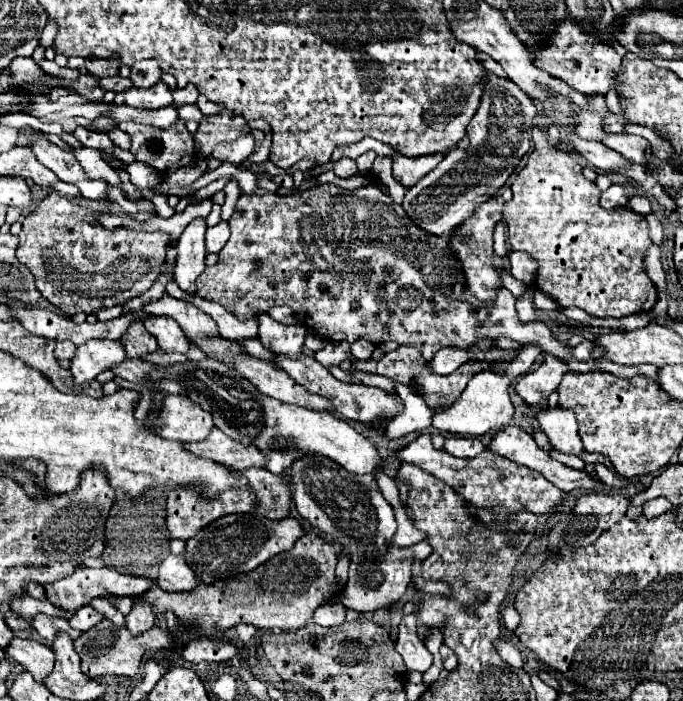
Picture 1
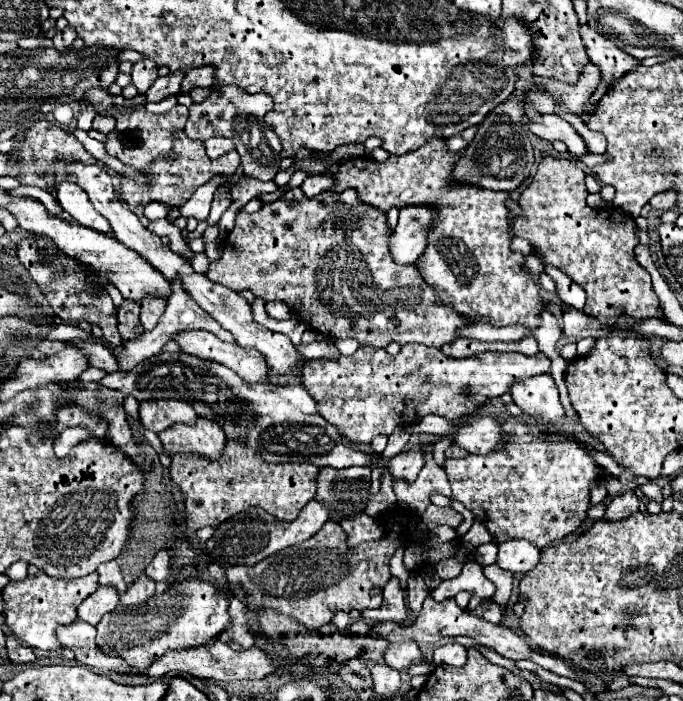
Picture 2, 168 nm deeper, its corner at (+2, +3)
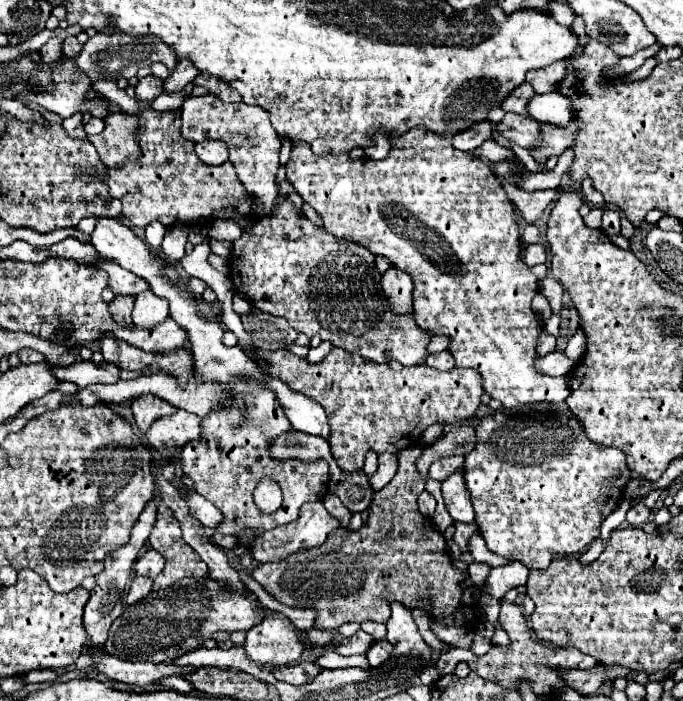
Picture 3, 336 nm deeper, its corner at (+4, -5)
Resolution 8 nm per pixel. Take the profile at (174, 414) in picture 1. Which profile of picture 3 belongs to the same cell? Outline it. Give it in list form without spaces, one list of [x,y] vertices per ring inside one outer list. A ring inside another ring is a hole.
[[[138,396],[132,400],[130,408],[134,412],[134,420],[140,432],[146,432],[146,428],[150,428],[154,420],[176,412],[172,404],[166,404],[166,400],[158,400],[158,396]]]

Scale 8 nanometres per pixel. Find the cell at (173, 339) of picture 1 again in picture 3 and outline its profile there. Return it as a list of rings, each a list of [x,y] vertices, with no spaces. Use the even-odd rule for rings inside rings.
[[[150,290],[136,296],[132,310],[132,322],[142,328],[152,328],[168,318],[168,302],[154,296]]]

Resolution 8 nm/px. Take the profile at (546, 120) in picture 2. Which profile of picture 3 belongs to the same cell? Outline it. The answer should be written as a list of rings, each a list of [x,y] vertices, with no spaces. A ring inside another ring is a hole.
[[[504,114],[504,118],[496,124],[496,130],[522,148],[530,148],[540,142],[540,124],[528,116]]]

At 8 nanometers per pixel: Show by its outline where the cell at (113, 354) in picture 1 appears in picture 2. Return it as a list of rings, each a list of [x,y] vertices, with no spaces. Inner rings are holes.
[[[74,344],[46,360],[24,358],[16,366],[16,378],[2,386],[2,400],[10,400],[26,388],[42,388],[48,382],[76,382],[86,368],[90,368],[88,356]]]

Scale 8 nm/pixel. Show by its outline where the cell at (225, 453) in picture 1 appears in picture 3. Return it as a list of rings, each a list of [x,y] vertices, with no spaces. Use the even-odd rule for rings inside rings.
[[[176,410],[174,416],[164,416],[162,420],[156,420],[146,432],[150,446],[156,448],[164,458],[178,452],[180,446],[184,446],[190,440],[196,440],[198,436],[200,418],[182,410]]]

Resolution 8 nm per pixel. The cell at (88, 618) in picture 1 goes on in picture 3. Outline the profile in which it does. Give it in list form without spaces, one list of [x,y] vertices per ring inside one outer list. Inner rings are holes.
[[[150,500],[144,506],[144,510],[142,510],[140,518],[136,520],[136,524],[132,526],[130,540],[122,548],[116,548],[114,552],[110,552],[110,556],[104,560],[104,570],[96,576],[96,586],[90,592],[90,600],[88,600],[86,608],[84,608],[84,628],[88,632],[88,640],[90,642],[104,644],[112,622],[122,614],[122,610],[124,610],[124,588],[126,588],[128,578],[130,578],[130,568],[136,562],[136,558],[138,558],[140,550],[144,548],[144,544],[148,542],[148,536],[150,536],[150,530],[154,526],[154,520],[156,520],[156,502]]]

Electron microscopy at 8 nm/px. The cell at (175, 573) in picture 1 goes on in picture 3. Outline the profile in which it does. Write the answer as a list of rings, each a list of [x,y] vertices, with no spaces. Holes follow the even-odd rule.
[[[152,548],[136,560],[136,574],[140,576],[156,578],[162,572],[162,568],[164,568],[164,556]]]

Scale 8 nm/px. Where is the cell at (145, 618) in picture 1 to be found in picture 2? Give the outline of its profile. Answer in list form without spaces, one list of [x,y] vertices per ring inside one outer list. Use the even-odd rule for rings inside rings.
[[[140,576],[122,596],[120,596],[120,604],[122,606],[140,606],[144,602],[148,602],[154,596],[154,582],[148,580],[146,576]]]

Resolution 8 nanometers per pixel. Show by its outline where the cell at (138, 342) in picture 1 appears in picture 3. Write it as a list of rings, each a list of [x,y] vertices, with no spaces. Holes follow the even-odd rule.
[[[116,296],[110,304],[110,314],[120,326],[132,326],[132,308],[134,308],[134,296]]]

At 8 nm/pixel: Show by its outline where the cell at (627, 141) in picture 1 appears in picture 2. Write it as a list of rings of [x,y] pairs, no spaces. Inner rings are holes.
[[[562,104],[556,106],[556,114],[560,114],[564,120],[568,120],[568,122],[574,126],[574,130],[584,138],[584,142],[586,142],[586,146],[588,146],[588,152],[592,152],[592,154],[602,154],[602,152],[606,152],[608,142],[604,140],[604,136],[600,136],[600,132],[592,132],[578,116],[566,112],[566,110],[562,108]]]

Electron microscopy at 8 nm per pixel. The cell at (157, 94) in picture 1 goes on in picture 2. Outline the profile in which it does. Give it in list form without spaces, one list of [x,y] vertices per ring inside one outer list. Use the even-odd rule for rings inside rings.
[[[168,74],[168,76],[156,78],[152,88],[144,94],[146,102],[160,102],[172,94],[180,94],[182,78],[184,78],[184,74]]]

